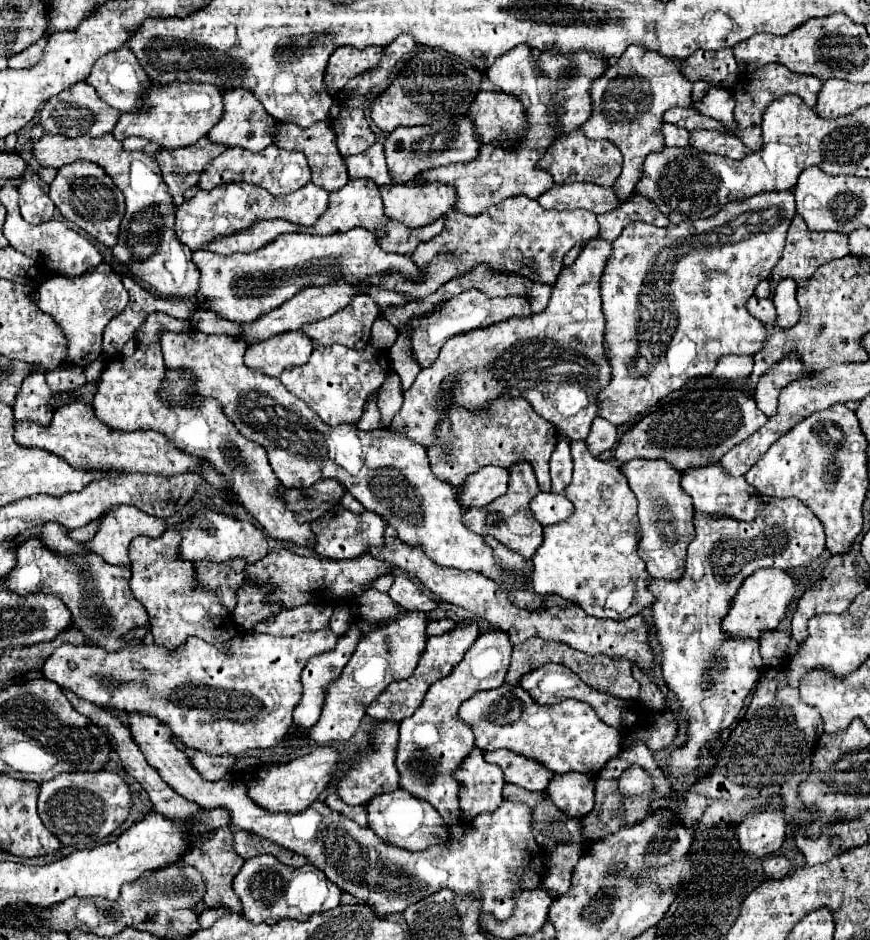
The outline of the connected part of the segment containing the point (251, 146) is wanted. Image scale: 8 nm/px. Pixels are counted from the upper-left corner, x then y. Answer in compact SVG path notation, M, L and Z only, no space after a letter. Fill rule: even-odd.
M229 90L223 92L223 104L225 104L225 114L223 118L209 130L207 138L215 144L225 144L225 146L241 146L251 152L261 152L263 148L273 144L273 136L277 134L277 128L281 126L279 120L273 120L261 106L261 102L245 90Z

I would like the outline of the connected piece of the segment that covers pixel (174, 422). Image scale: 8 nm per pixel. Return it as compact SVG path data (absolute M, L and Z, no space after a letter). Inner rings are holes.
M153 312L135 332L133 340L137 344L135 354L129 358L121 358L111 362L101 376L101 384L93 398L95 414L109 428L119 432L135 432L135 430L155 430L161 432L169 442L173 442L181 452L193 454L197 458L213 464L217 474L227 478L231 494L237 502L263 526L263 530L281 542L291 542L303 548L315 548L315 536L309 522L299 522L297 514L289 510L283 500L283 484L275 478L265 450L241 436L235 424L225 416L221 404L215 398L201 398L201 404L175 404L169 406L159 396L159 386L165 380L165 364L161 360L161 330L185 332L189 330L189 320L173 318L165 312Z

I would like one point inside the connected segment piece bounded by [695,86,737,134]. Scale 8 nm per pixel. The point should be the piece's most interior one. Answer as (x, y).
(718, 103)

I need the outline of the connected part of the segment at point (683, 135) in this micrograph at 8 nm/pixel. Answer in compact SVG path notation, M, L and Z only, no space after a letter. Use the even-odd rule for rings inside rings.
M663 124L665 146L689 146L689 132L677 124Z

